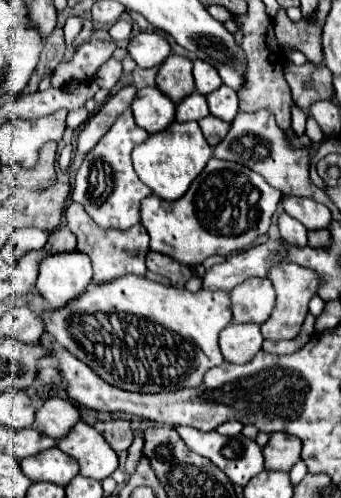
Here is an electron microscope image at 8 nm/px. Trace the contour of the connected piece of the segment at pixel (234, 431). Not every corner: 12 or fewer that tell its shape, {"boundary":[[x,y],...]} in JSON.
{"boundary":[[225,422],[217,428],[225,436],[241,436],[241,422]]}

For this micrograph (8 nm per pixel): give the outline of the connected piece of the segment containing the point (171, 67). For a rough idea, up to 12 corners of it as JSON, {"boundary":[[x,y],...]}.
{"boundary":[[171,54],[157,86],[179,104],[191,92],[193,62]]}

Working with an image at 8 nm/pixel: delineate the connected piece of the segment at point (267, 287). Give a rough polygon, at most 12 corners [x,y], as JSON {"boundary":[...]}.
{"boundary":[[267,278],[231,292],[235,324],[263,324],[275,306]]}

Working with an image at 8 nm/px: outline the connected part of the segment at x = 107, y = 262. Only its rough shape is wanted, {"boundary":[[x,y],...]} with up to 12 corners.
{"boundary":[[75,202],[67,226],[91,258],[95,284],[145,276],[141,224],[103,230]]}

